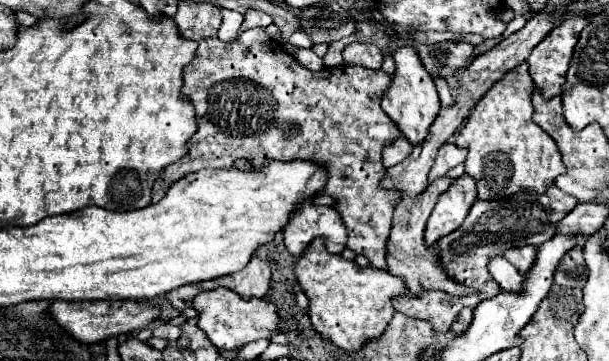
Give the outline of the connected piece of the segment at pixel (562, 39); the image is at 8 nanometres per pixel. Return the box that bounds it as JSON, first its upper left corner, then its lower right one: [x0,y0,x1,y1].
[527,16,587,100]

